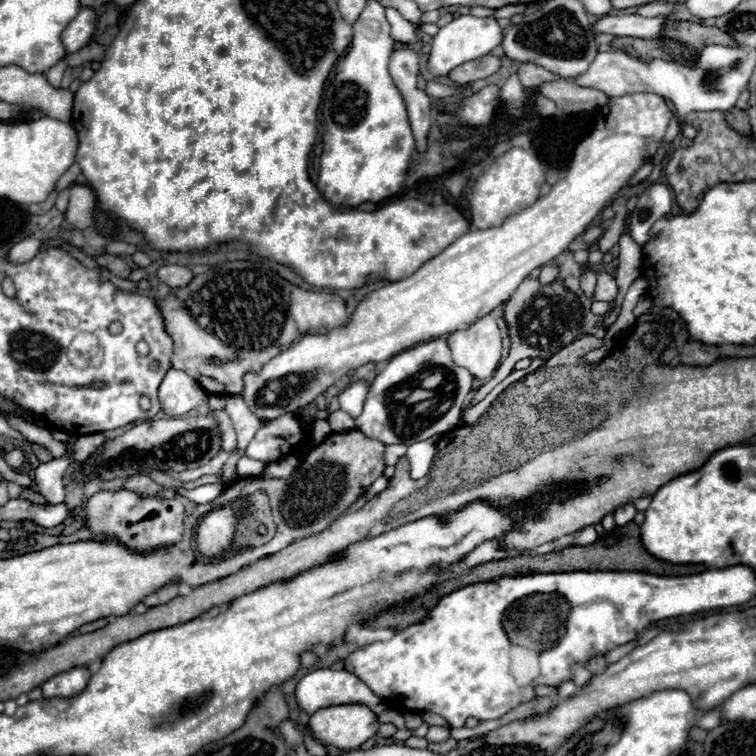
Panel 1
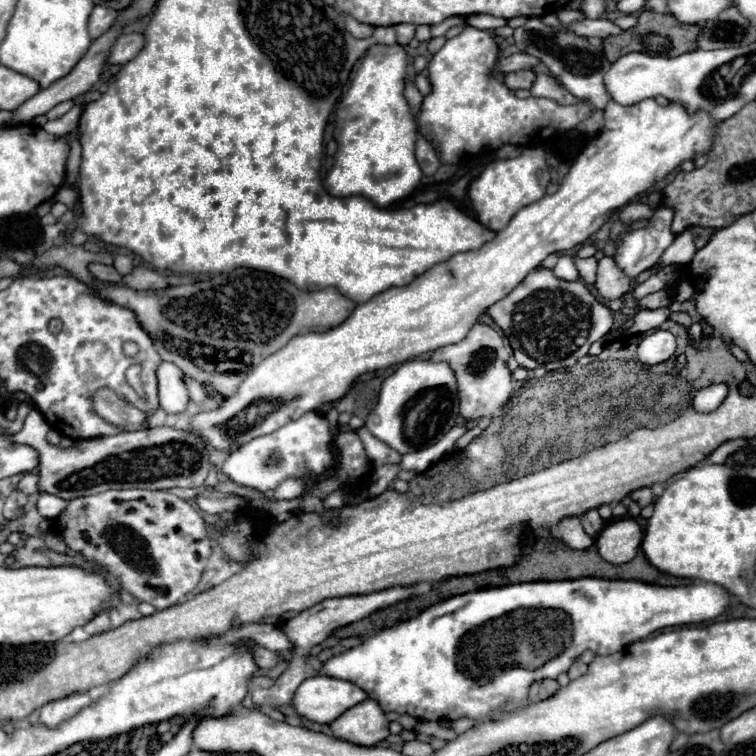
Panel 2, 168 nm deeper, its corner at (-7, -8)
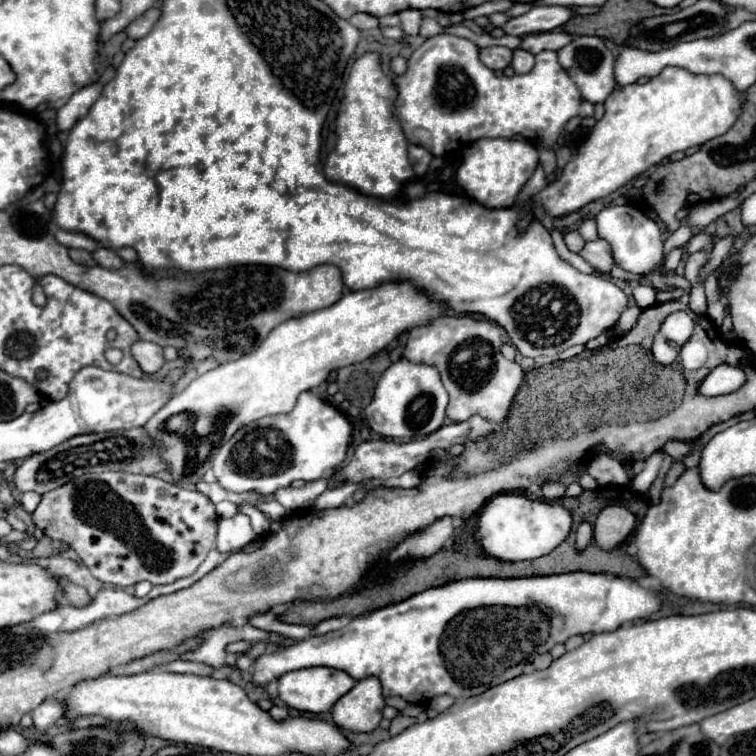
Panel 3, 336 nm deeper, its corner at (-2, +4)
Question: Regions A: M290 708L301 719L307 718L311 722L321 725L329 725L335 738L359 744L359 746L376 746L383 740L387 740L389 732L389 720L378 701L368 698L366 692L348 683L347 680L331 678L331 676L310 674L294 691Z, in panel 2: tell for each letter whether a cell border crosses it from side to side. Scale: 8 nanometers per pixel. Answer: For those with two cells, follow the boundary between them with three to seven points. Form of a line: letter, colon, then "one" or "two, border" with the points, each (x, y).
A: two, border (367, 699), (352, 705), (328, 724)

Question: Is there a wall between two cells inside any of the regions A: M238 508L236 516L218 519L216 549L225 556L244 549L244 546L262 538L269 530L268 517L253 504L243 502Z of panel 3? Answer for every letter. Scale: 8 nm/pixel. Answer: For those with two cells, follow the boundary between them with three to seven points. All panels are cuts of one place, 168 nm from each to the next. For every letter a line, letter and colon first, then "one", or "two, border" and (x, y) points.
A: two, border (239, 513), (244, 513), (249, 518), (251, 527), (257, 537)

